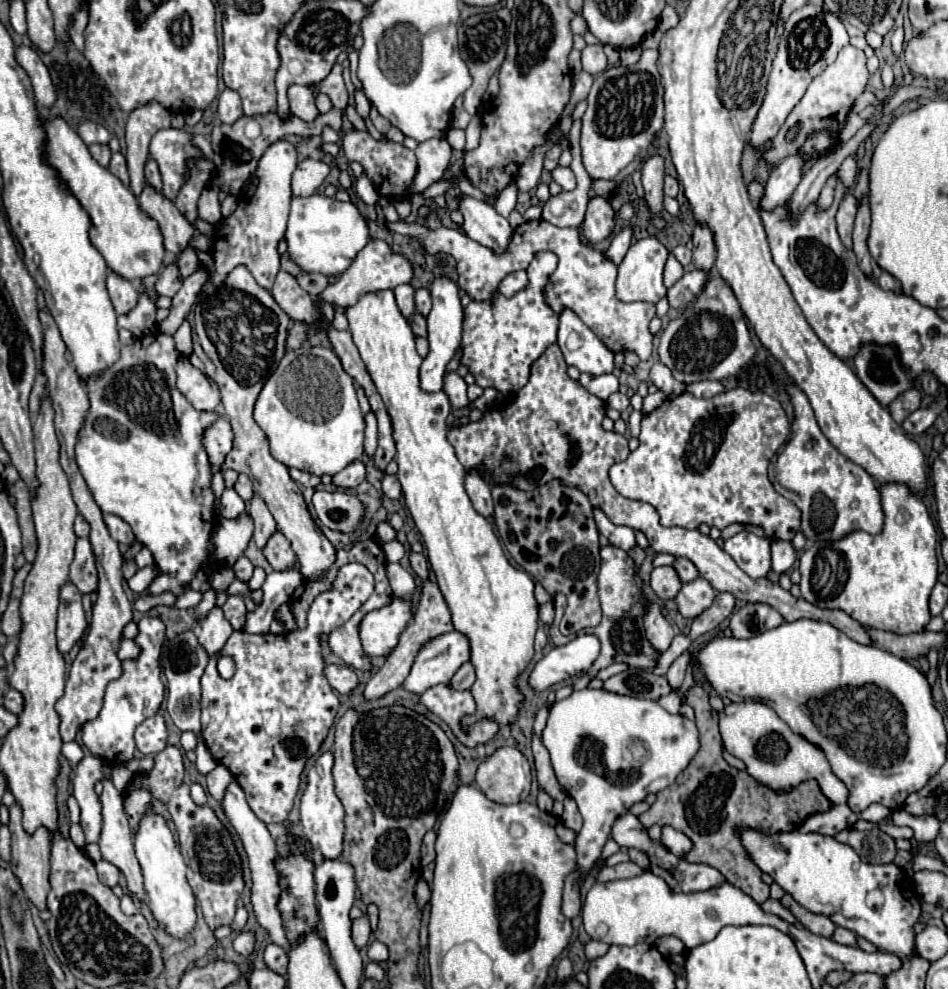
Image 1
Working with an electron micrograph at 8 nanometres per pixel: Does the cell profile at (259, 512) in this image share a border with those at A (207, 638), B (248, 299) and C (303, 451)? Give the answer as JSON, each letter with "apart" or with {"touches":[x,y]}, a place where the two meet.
{"A":"apart","B":{"touches":[267,507]},"C":"apart"}

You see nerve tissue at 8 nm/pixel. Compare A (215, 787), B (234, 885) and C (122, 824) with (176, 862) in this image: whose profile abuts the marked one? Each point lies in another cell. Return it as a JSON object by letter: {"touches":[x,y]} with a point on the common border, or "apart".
{"A":"apart","B":{"touches":[186,874]},"C":{"touches":[140,866]}}

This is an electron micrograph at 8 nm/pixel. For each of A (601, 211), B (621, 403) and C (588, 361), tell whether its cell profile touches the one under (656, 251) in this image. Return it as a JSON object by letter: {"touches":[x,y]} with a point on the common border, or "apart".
{"A":"apart","B":"apart","C":"apart"}

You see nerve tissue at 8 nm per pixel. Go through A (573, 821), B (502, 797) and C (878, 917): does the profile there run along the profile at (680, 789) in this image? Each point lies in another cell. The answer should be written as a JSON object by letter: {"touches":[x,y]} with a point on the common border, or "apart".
{"A":"apart","B":"apart","C":{"touches":[762,830]}}

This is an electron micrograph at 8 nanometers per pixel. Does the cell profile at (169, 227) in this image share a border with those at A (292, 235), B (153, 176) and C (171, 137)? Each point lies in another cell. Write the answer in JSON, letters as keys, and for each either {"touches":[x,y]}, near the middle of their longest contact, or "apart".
{"A":"apart","B":{"touches":[152,187]},"C":{"touches":[166,197]}}

